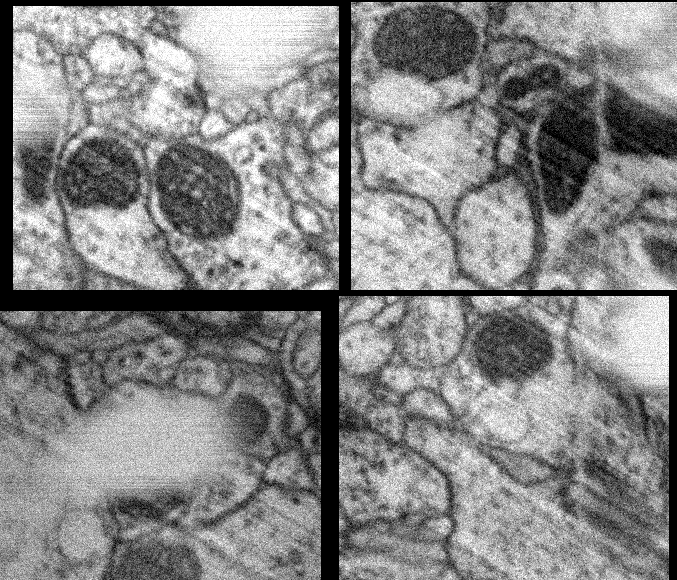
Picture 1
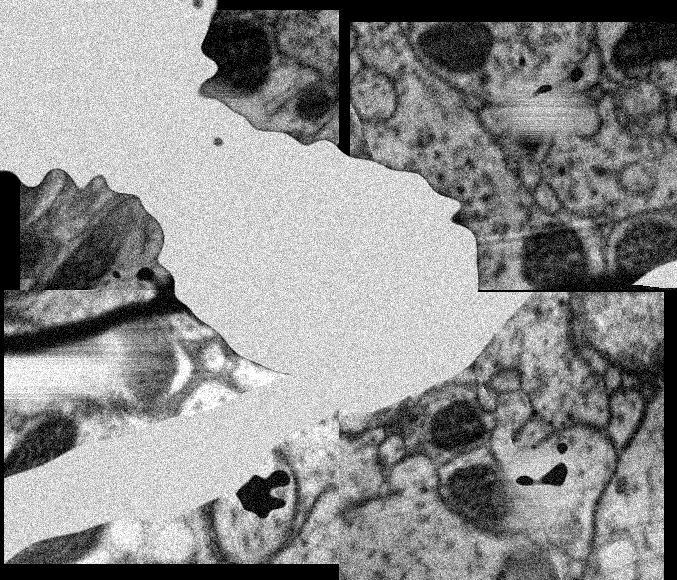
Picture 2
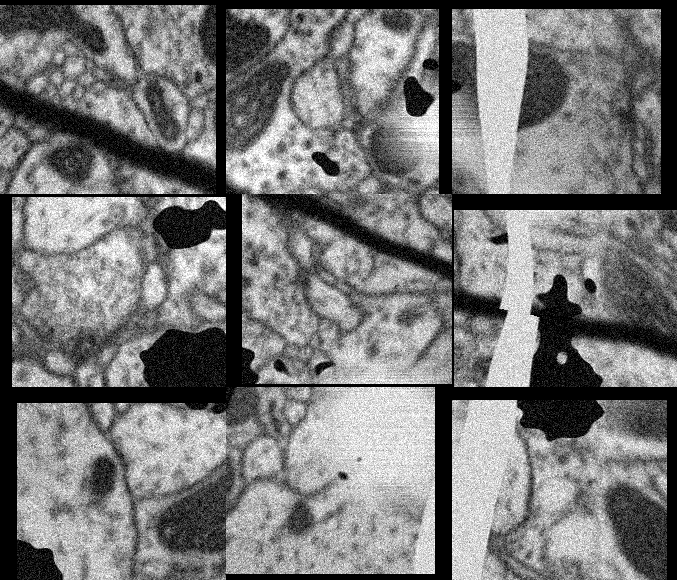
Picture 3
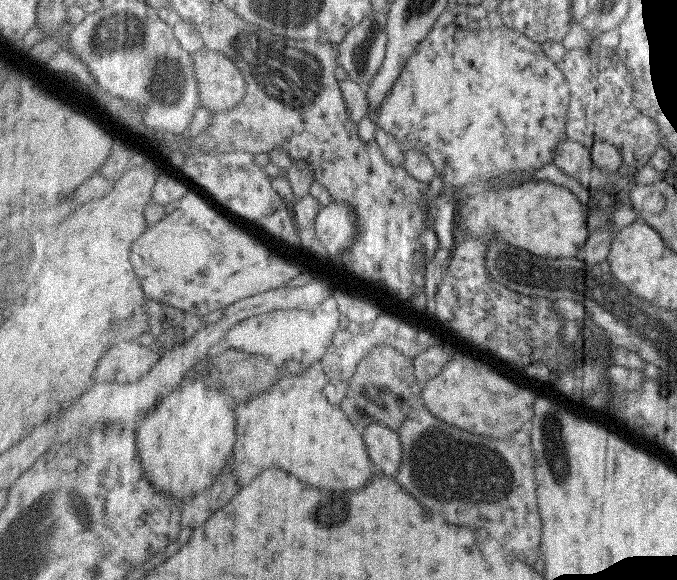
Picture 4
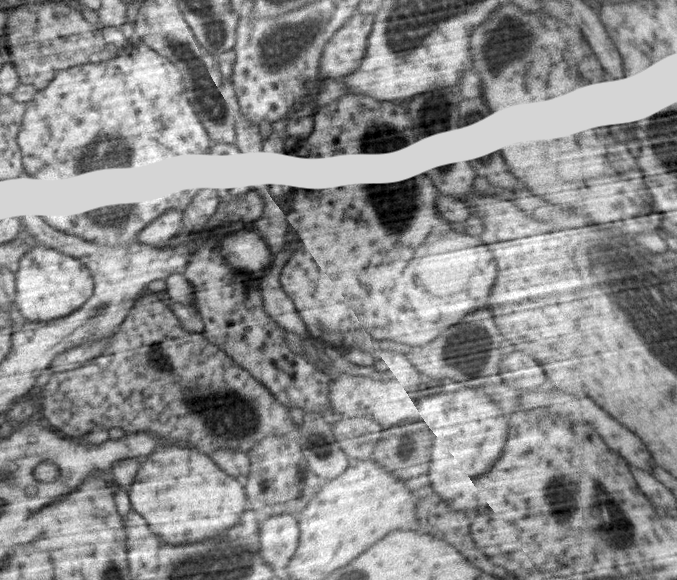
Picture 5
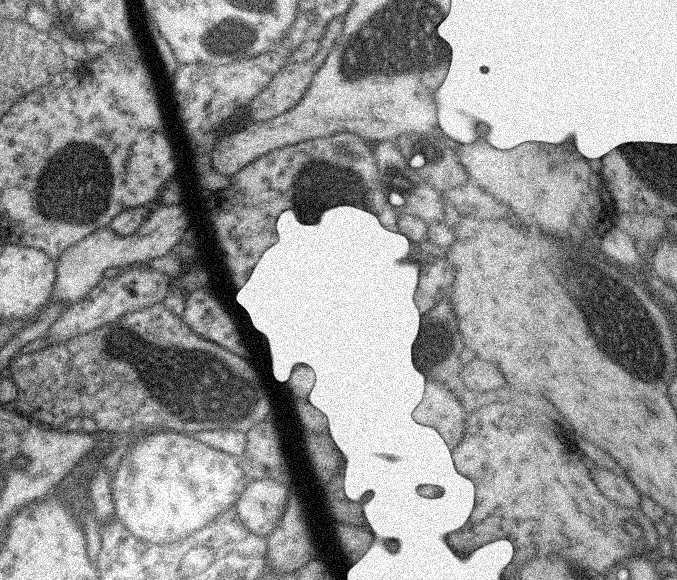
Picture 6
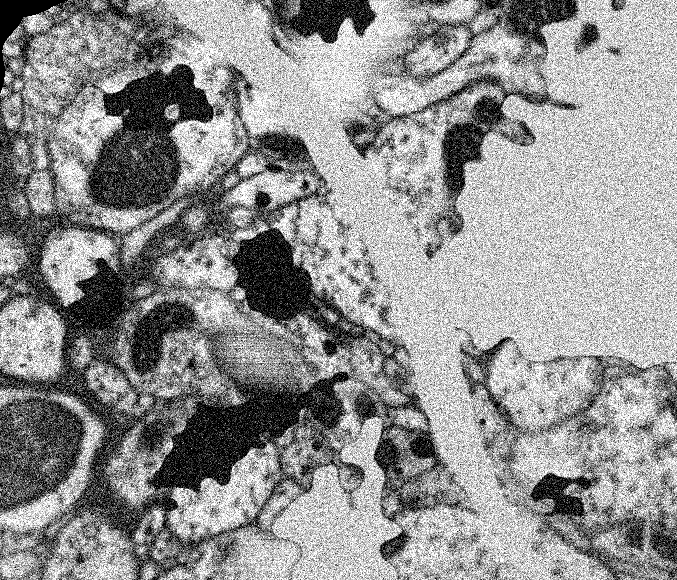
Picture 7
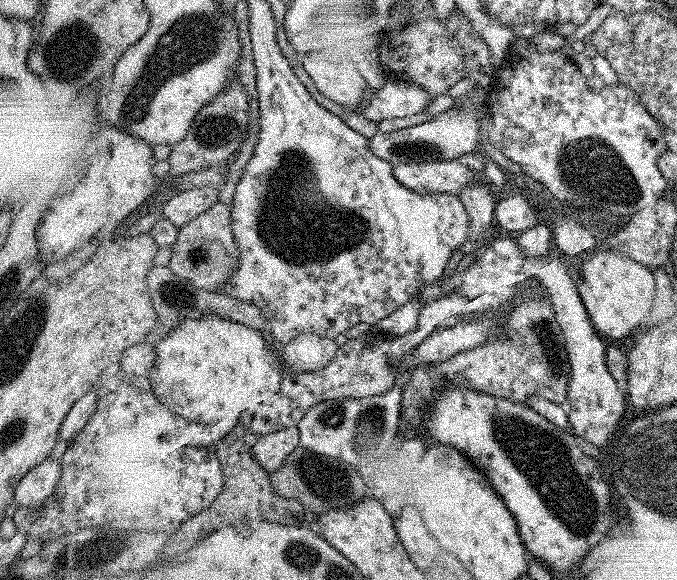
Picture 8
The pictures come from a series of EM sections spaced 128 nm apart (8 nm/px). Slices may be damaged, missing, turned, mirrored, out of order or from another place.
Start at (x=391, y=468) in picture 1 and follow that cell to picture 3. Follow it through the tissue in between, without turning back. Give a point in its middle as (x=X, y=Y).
(x=443, y=211)

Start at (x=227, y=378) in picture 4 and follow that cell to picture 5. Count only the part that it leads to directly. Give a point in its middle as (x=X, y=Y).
(x=405, y=448)

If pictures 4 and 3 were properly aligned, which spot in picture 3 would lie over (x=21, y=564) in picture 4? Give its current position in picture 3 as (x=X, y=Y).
(x=643, y=548)

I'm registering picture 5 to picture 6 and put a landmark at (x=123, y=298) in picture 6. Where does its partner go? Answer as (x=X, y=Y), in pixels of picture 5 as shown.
(x=153, y=315)

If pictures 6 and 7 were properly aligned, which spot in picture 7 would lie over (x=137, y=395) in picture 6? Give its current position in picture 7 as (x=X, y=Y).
(x=198, y=371)

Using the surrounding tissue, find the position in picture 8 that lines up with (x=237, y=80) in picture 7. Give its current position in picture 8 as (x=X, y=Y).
(x=497, y=78)

